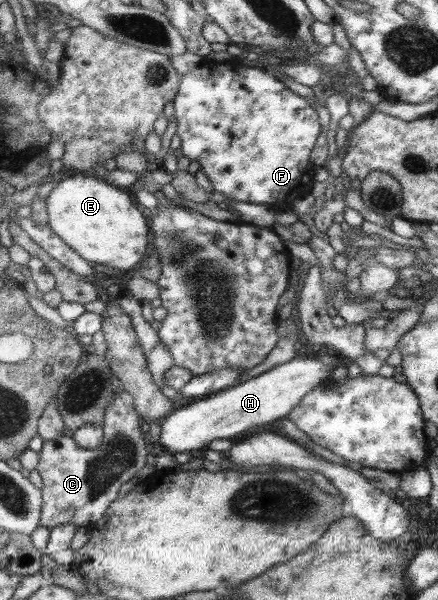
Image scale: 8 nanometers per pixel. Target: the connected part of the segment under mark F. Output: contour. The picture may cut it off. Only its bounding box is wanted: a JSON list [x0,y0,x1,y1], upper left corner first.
[172,61,321,212]

